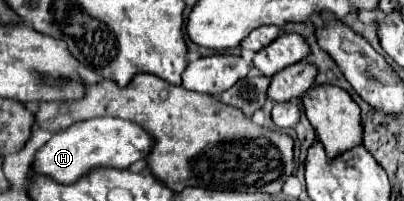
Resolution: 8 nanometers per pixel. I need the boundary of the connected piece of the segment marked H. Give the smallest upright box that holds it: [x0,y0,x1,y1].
[32,116,152,184]

